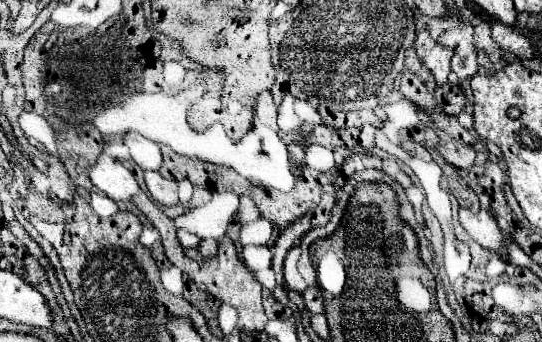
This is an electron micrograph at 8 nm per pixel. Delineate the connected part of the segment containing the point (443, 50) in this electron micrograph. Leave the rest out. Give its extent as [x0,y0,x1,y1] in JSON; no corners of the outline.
[415,27,453,85]

